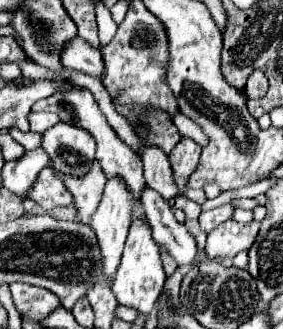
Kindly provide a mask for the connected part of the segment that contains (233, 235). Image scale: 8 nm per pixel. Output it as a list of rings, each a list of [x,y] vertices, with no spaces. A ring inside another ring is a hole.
[[[227,220],[213,228],[207,236],[207,254],[213,260],[227,260],[233,258],[241,250],[249,250],[255,242],[255,236],[259,232],[259,222],[239,224],[235,220]]]

